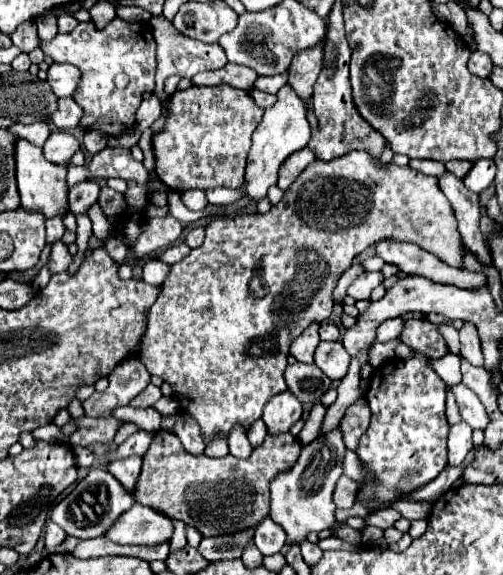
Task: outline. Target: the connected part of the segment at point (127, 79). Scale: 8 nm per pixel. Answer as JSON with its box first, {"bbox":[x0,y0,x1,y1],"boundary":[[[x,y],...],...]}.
{"bbox":[39,17,157,137],"boundary":[[[117,17],[105,29],[97,29],[95,23],[89,21],[89,23],[79,23],[77,29],[67,35],[55,35],[51,41],[39,41],[41,51],[47,57],[51,57],[55,63],[71,63],[81,71],[81,81],[73,93],[73,99],[83,109],[83,117],[79,121],[79,127],[83,131],[101,131],[105,135],[117,137],[135,125],[135,113],[143,101],[143,93],[155,89],[155,67],[157,67],[155,41],[151,35],[143,35],[143,33],[151,33],[147,25],[129,23]]]}

